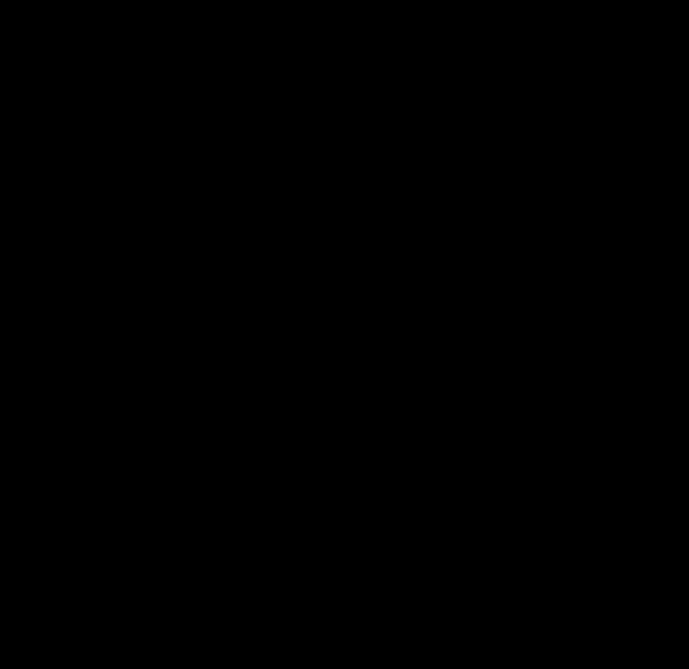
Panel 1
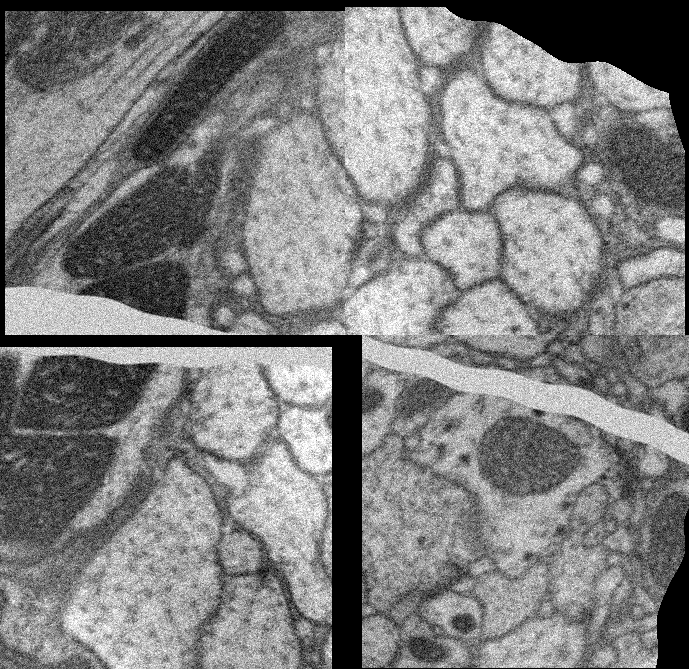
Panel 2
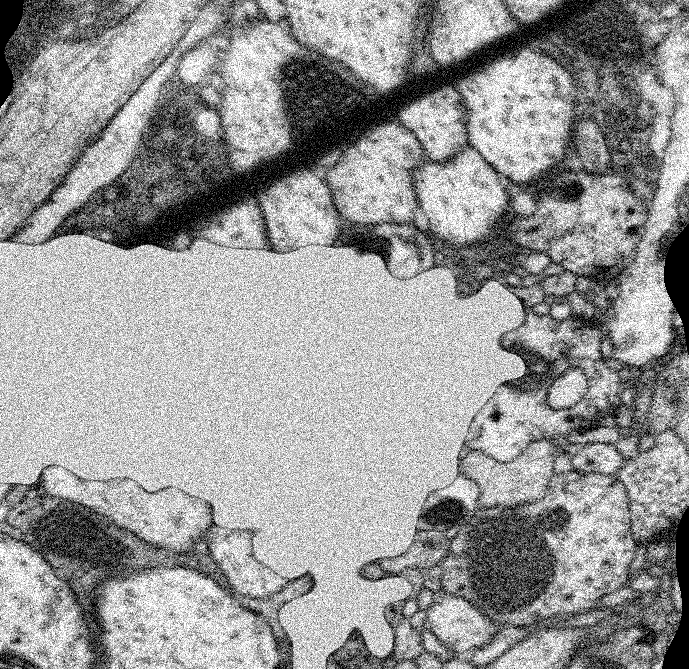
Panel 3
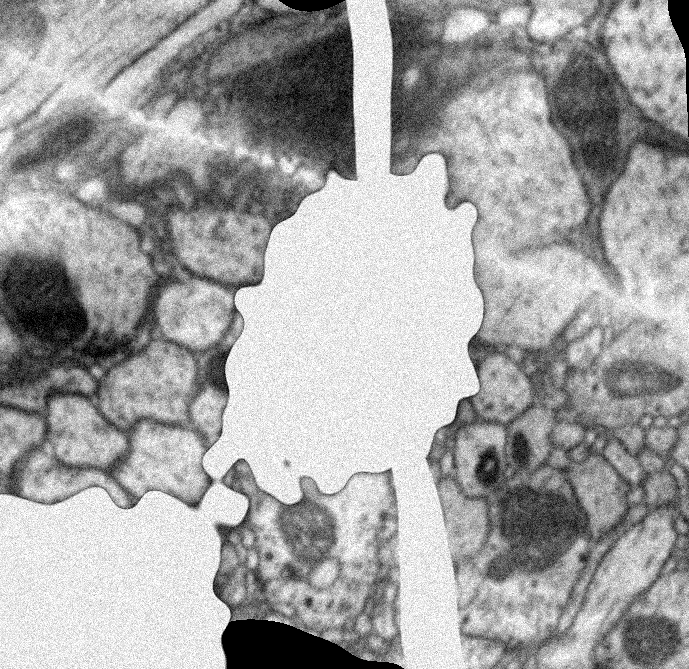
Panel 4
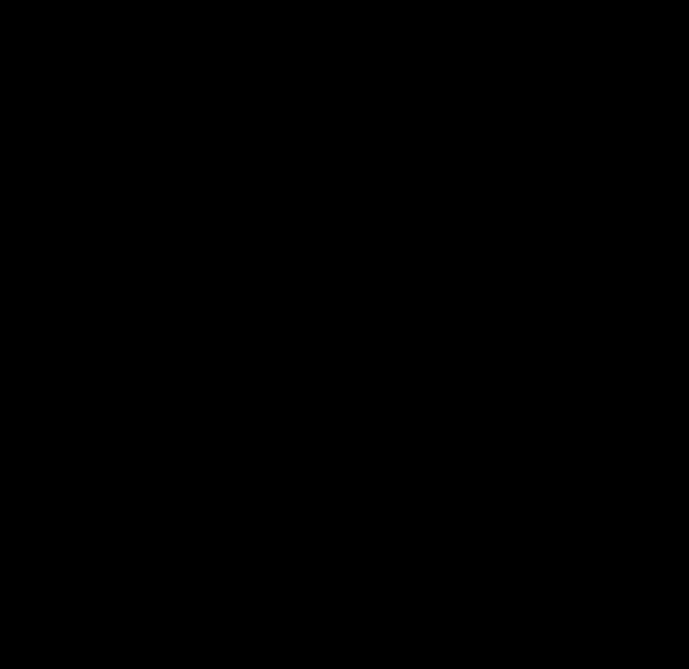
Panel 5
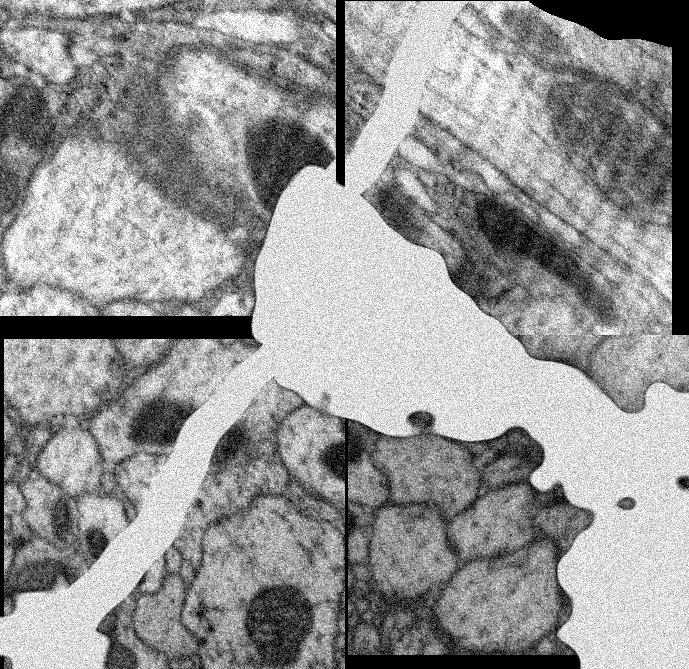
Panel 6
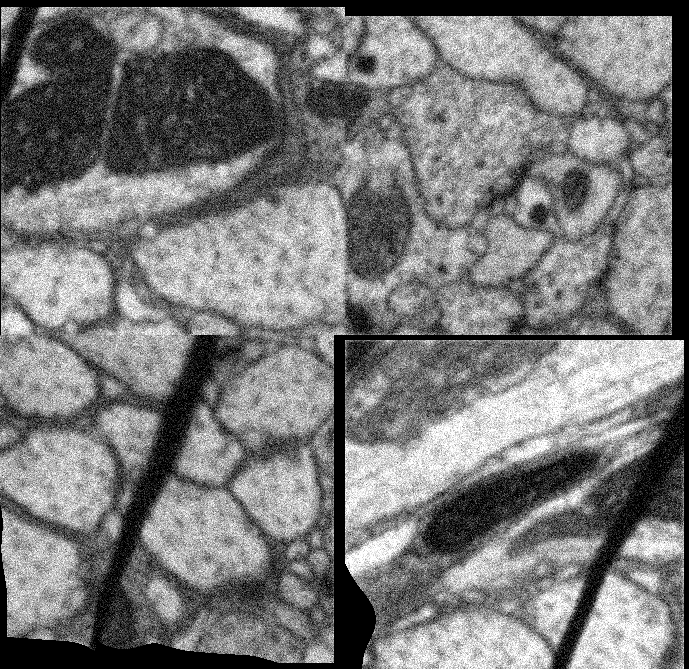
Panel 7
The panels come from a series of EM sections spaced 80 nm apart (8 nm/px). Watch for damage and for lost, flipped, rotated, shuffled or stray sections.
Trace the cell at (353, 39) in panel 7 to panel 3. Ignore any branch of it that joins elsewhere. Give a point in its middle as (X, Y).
(301, 217)

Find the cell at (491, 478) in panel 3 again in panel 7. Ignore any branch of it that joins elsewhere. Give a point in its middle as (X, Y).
(512, 251)

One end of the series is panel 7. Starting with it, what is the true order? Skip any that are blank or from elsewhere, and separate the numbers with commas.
7, 2, 6, 4, 3

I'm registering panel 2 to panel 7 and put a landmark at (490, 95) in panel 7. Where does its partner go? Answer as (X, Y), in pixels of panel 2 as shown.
(370, 534)

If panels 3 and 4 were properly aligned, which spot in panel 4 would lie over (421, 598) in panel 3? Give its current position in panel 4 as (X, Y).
(579, 443)

